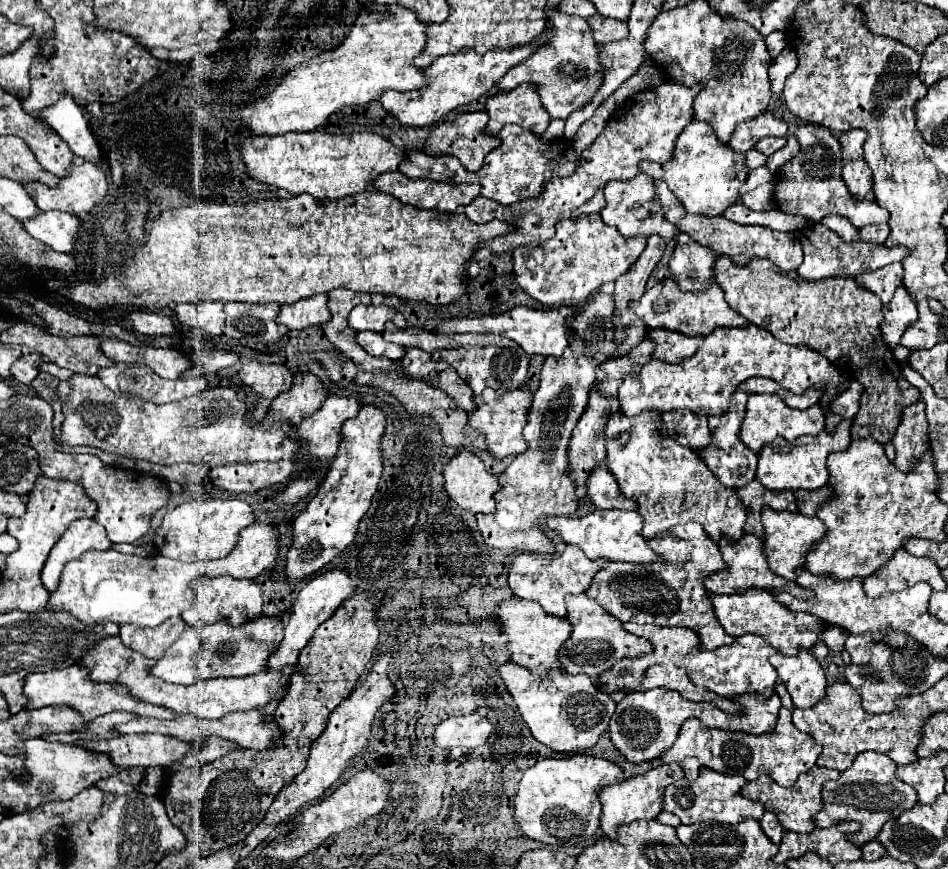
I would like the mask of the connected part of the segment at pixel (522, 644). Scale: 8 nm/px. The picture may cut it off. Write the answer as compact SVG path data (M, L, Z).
M513 597L511 601L505 601L497 611L495 619L499 621L503 633L509 635L509 655L511 661L515 661L521 667L527 667L529 671L537 675L547 675L547 671L563 671L563 665L557 659L559 647L569 639L571 625L561 617L547 615L539 603L535 601L523 601L519 597Z

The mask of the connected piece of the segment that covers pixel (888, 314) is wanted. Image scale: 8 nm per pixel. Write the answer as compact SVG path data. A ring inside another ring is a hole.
M903 285L895 291L893 299L883 305L883 315L885 315L885 321L881 323L883 339L889 347L897 347L907 325L917 319L917 305Z

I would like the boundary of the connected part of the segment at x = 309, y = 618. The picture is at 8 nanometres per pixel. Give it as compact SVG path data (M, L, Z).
M335 567L325 573L319 573L307 585L303 585L293 603L293 613L285 627L285 639L281 641L279 649L269 657L269 669L287 669L287 665L293 665L295 659L299 657L299 651L311 641L315 629L337 611L337 607L343 603L343 599L347 599L351 595L353 595L353 583L351 583L351 577L345 567Z

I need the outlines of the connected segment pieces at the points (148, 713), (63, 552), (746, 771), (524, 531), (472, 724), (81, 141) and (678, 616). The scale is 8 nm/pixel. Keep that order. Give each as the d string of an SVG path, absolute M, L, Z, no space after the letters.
M71 665L57 671L47 671L47 673L31 673L25 679L25 687L23 687L25 697L29 699L27 709L39 709L47 705L69 705L77 709L85 721L91 721L99 715L107 715L111 711L127 711L127 713L135 713L143 717L155 717L155 719L179 717L167 707L155 707L153 703L139 703L139 699L131 699L131 695L127 695L123 687L115 687L115 683L91 683L89 673L91 671L87 671L87 667L79 667L79 665Z
M93 519L73 521L67 527L67 533L63 533L61 539L55 543L55 547L51 549L45 561L45 567L41 571L43 585L47 587L47 591L55 591L59 587L63 567L71 559L79 559L89 549L105 551L109 547L111 547L111 541L107 539L107 533L103 531L103 527L99 527L99 523L95 523Z
M781 707L779 721L775 729L767 735L749 735L749 733L733 733L705 727L699 719L687 719L679 731L677 741L671 749L661 755L663 763L677 763L689 781L697 779L699 767L709 767L713 771L725 775L741 775L747 781L753 781L757 775L767 773L781 787L791 787L801 773L807 773L817 757L821 747L815 739L803 731L799 731L791 721L791 711Z
M597 291L593 299L589 301L589 305L581 309L577 319L571 319L573 339L567 345L567 351L563 351L561 357L547 357L547 361L543 363L541 385L535 391L535 399L527 415L527 425L523 429L523 437L531 447L525 453L517 455L513 463L499 475L501 489L495 493L495 513L477 515L479 531L487 545L497 547L497 549L517 549L517 551L529 551L537 555L553 555L555 545L545 535L545 529L541 525L543 519L549 515L559 515L559 513L575 513L579 509L579 497L575 493L575 483L567 475L567 443L571 439L571 433L581 413L587 407L589 391L591 391L591 385L595 383L595 367L603 363L609 355L613 355L613 351L617 349L617 345L613 343L613 325L611 325L613 311L615 311L613 295L605 291Z
M471 713L441 721L435 729L435 743L443 749L451 749L451 747L475 749L485 745L491 733L493 733L491 721L479 713Z
M69 95L59 99L55 105L43 109L41 119L47 119L47 123L77 157L83 157L91 163L99 163L101 151L89 129L89 121Z
M683 523L675 525L671 531L659 533L655 539L649 541L649 547L663 557L663 563L651 563L651 565L641 565L637 567L637 573L631 573L631 563L609 563L605 569L601 569L595 575L595 581L587 595L599 605L603 605L611 615L615 615L619 621L633 621L633 623L653 623L661 627L691 627L697 631L701 639L701 649L717 649L723 645L729 645L735 641L731 635L723 631L723 627L717 623L713 607L711 607L711 597L709 591L705 589L705 579L717 571L727 569L725 561L721 559L721 551L715 541L703 531L699 523Z

